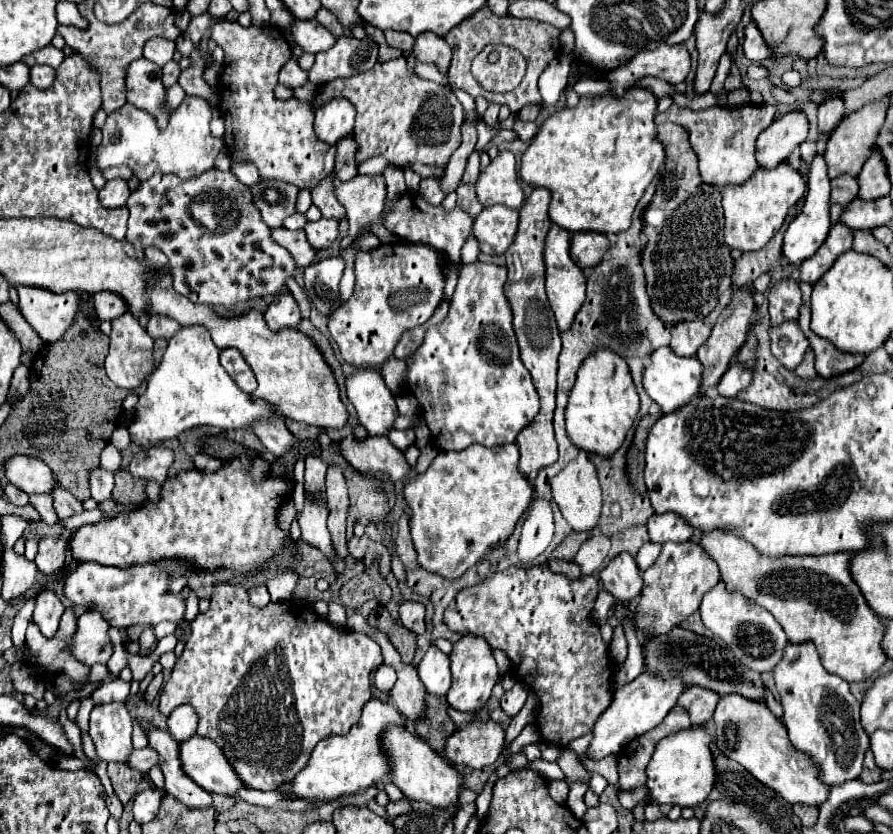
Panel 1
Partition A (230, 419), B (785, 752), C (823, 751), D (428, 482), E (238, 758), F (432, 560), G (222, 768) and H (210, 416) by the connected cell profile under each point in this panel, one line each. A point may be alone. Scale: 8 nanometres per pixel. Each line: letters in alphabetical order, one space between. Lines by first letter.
A H
B
C
D F
E
G

